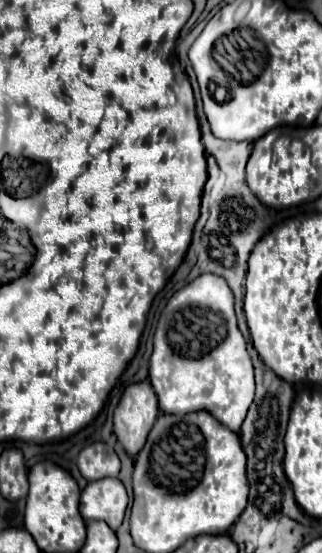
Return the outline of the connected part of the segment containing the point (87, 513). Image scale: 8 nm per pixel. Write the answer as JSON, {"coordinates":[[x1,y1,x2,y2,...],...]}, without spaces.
{"coordinates":[[107,477,87,483,81,491,79,511,85,521,101,519,115,531,125,517,127,503,129,497,125,485,117,477]]}

